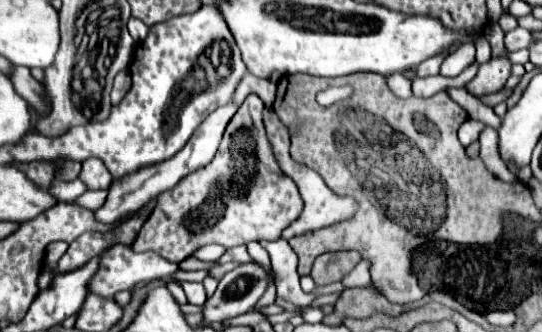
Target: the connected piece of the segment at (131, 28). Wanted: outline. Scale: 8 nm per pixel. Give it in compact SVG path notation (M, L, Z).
M131 17L127 23L127 28L130 35L136 42L145 40L148 35L149 27L145 26L145 23L141 20Z

